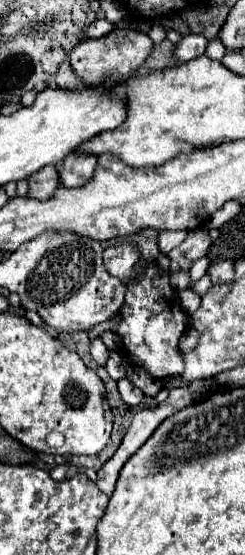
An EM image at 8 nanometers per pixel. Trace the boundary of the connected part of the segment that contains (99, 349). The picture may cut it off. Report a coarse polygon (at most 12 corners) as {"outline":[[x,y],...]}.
{"outline":[[92,343],[90,353],[98,365],[110,355],[104,343]]}

